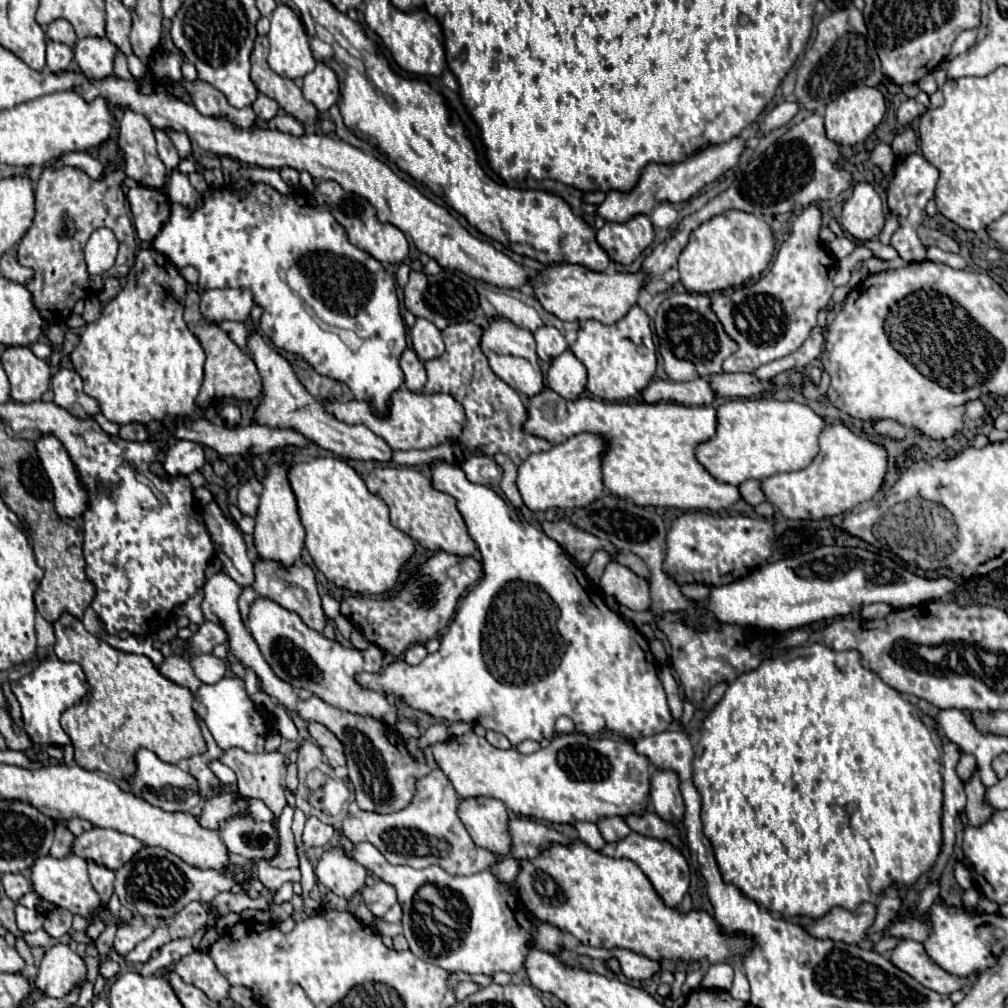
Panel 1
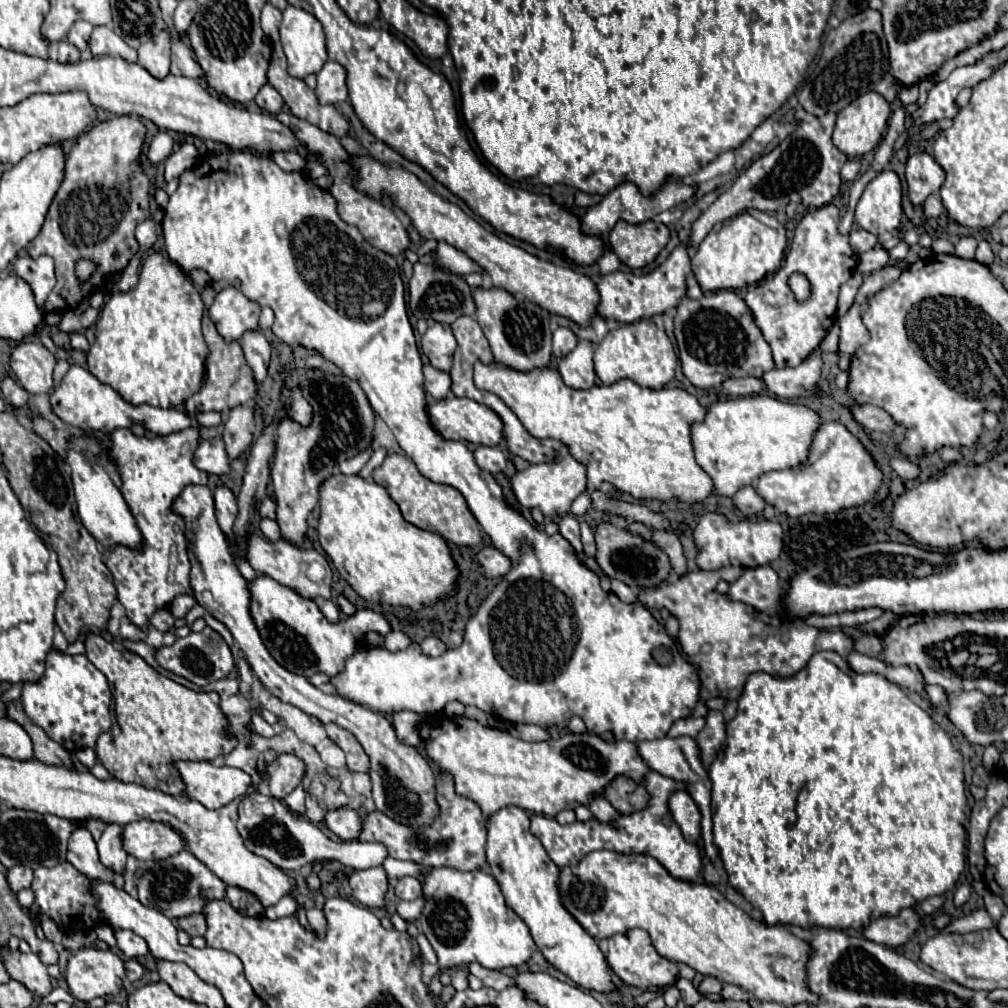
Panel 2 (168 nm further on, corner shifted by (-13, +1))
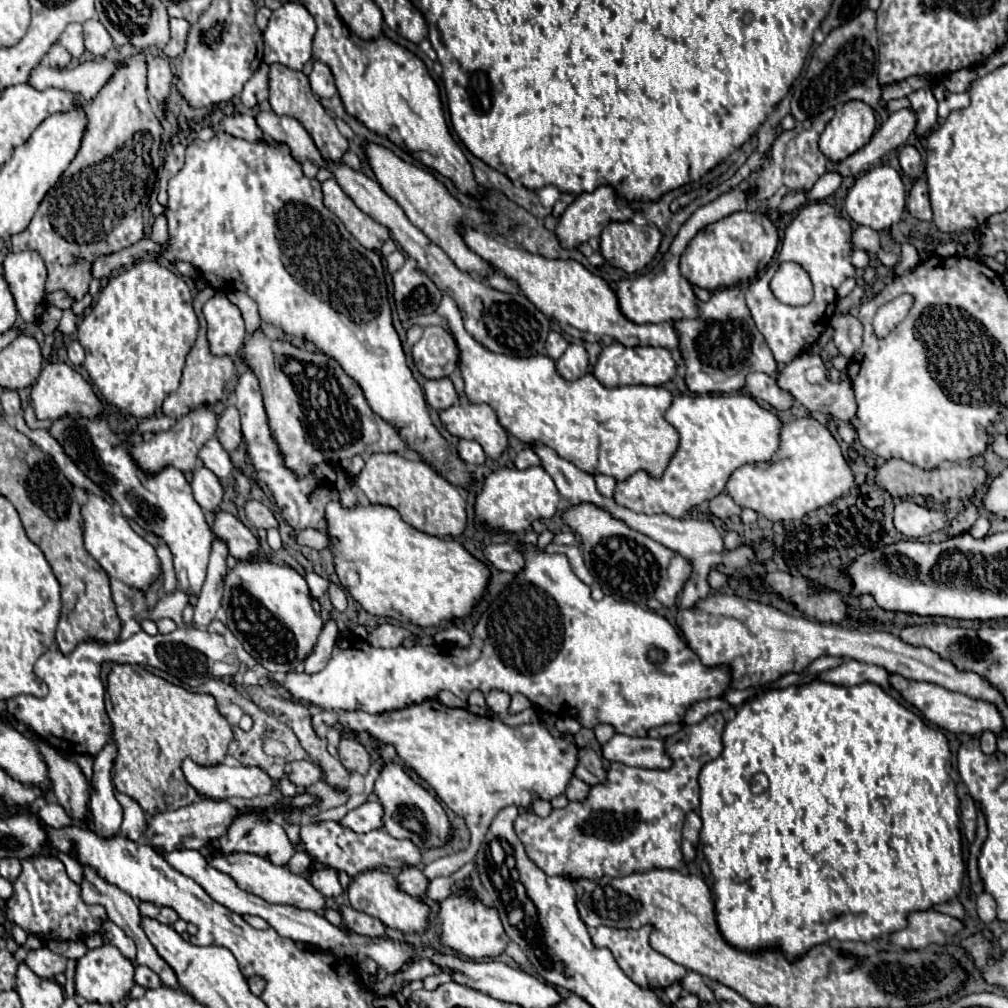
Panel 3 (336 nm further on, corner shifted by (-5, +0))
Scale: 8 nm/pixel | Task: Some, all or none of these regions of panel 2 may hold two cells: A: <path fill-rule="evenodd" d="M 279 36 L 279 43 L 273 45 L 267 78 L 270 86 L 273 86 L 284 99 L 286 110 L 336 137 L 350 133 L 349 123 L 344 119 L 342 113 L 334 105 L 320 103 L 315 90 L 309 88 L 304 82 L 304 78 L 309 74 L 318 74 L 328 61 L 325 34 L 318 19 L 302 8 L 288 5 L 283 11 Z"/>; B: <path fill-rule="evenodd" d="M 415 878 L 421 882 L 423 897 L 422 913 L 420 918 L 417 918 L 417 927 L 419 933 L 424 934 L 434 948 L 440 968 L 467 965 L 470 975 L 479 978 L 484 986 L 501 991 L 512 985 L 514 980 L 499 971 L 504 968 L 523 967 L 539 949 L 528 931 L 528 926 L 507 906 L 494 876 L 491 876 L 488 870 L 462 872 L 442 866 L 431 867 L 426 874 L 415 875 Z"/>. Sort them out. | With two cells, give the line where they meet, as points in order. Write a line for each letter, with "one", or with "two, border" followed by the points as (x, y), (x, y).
A: two, border (280, 42), (286, 59), (286, 70), (292, 76), (303, 79)
B: two, border (467, 965), (476, 961), (484, 967), (498, 971)

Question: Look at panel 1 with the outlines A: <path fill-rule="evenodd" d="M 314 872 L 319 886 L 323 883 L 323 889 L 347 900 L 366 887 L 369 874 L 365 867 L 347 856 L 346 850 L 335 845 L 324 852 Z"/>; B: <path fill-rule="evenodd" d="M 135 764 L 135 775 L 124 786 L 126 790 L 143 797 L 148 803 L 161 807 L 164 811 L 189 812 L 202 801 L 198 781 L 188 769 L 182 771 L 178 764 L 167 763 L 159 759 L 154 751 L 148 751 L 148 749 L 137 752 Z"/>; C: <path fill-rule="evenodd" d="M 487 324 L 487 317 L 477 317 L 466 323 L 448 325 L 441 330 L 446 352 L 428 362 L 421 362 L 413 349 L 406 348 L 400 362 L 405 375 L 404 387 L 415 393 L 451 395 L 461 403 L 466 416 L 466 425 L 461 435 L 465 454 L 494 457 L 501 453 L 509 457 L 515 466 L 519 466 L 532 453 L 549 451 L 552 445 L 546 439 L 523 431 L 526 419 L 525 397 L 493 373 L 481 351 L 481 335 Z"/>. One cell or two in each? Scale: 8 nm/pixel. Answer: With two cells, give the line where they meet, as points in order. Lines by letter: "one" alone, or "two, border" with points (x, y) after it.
A: one
B: one
C: two, border (424, 362), (426, 372), (424, 391)

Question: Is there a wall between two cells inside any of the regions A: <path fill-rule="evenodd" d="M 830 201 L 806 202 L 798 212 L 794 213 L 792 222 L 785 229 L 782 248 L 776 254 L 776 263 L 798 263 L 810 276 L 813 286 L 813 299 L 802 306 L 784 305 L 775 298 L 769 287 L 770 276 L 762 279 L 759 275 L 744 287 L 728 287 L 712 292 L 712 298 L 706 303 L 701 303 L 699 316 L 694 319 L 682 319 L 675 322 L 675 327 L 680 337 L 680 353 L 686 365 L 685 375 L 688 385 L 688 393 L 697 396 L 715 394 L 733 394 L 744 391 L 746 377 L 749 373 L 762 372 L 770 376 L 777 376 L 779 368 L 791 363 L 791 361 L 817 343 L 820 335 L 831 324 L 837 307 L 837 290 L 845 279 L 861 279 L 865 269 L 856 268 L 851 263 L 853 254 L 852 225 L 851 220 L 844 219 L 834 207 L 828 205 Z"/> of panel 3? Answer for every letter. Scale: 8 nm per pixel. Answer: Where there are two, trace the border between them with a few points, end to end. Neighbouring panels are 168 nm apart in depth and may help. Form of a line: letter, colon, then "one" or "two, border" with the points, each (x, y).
A: two, border (742, 287), (744, 300), (751, 319), (765, 340), (779, 367)

